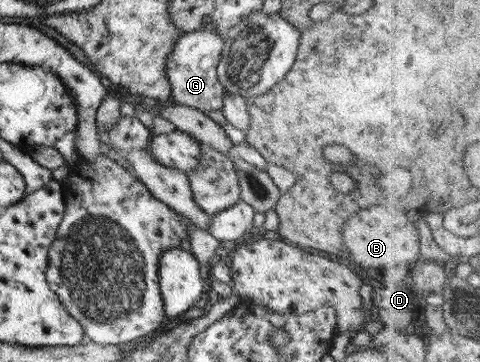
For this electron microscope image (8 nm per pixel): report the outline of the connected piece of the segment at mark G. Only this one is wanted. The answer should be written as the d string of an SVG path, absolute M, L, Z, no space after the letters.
M205 24L195 31L179 35L171 53L167 56L165 73L171 89L171 101L201 112L222 107L223 86L216 76L216 65L223 47L223 33L218 33L213 24Z

